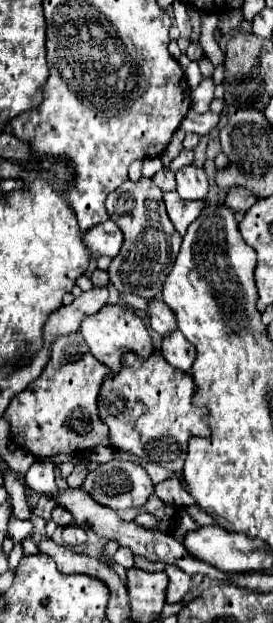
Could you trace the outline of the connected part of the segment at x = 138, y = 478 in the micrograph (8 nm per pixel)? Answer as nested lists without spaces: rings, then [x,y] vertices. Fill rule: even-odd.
[[[108,461],[98,465],[84,481],[94,501],[110,509],[140,507],[154,493],[148,473],[130,461]]]

